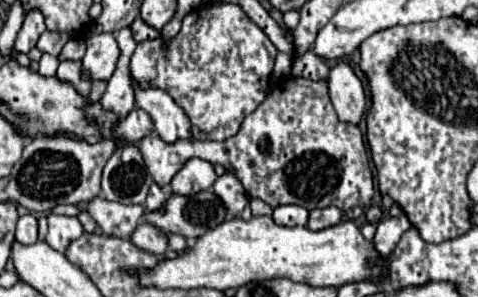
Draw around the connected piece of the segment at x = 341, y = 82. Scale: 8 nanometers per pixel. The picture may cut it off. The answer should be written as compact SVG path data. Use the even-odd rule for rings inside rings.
M340 61L330 69L328 93L340 121L358 123L362 119L362 113L366 107L364 89L348 63Z

